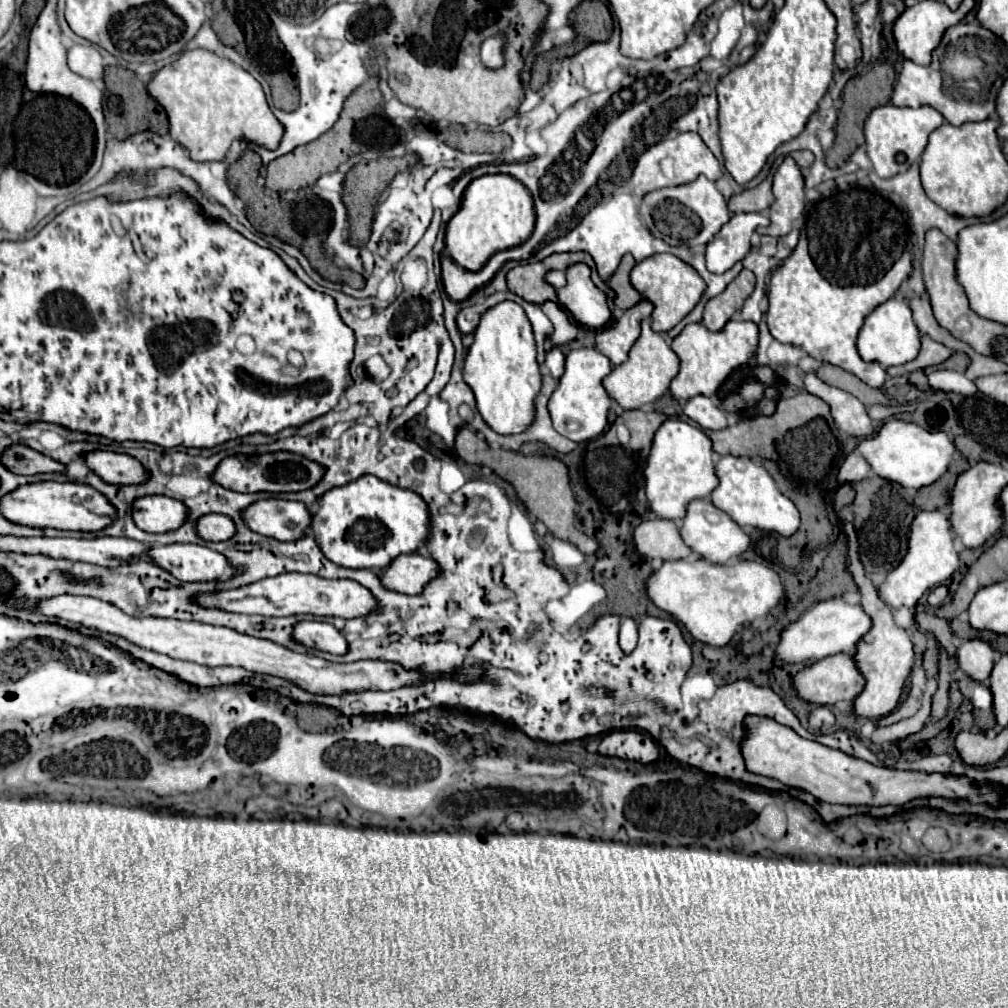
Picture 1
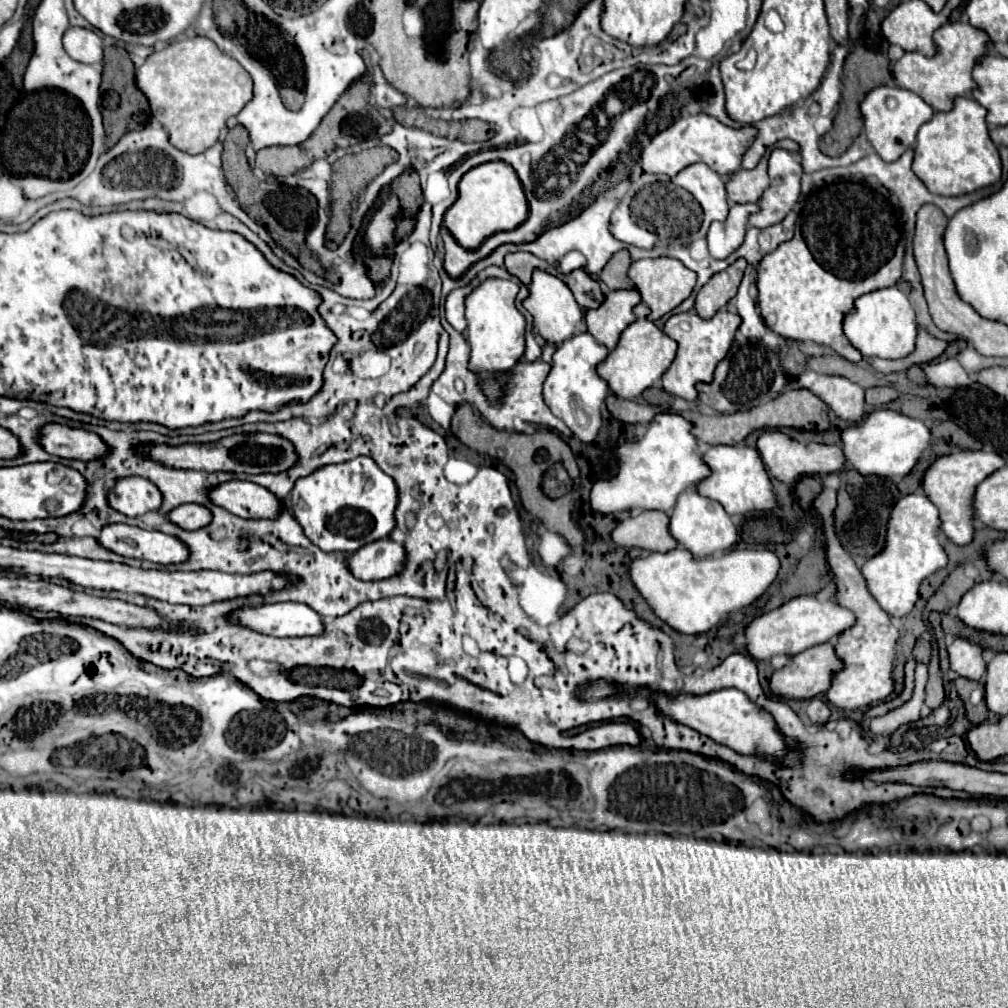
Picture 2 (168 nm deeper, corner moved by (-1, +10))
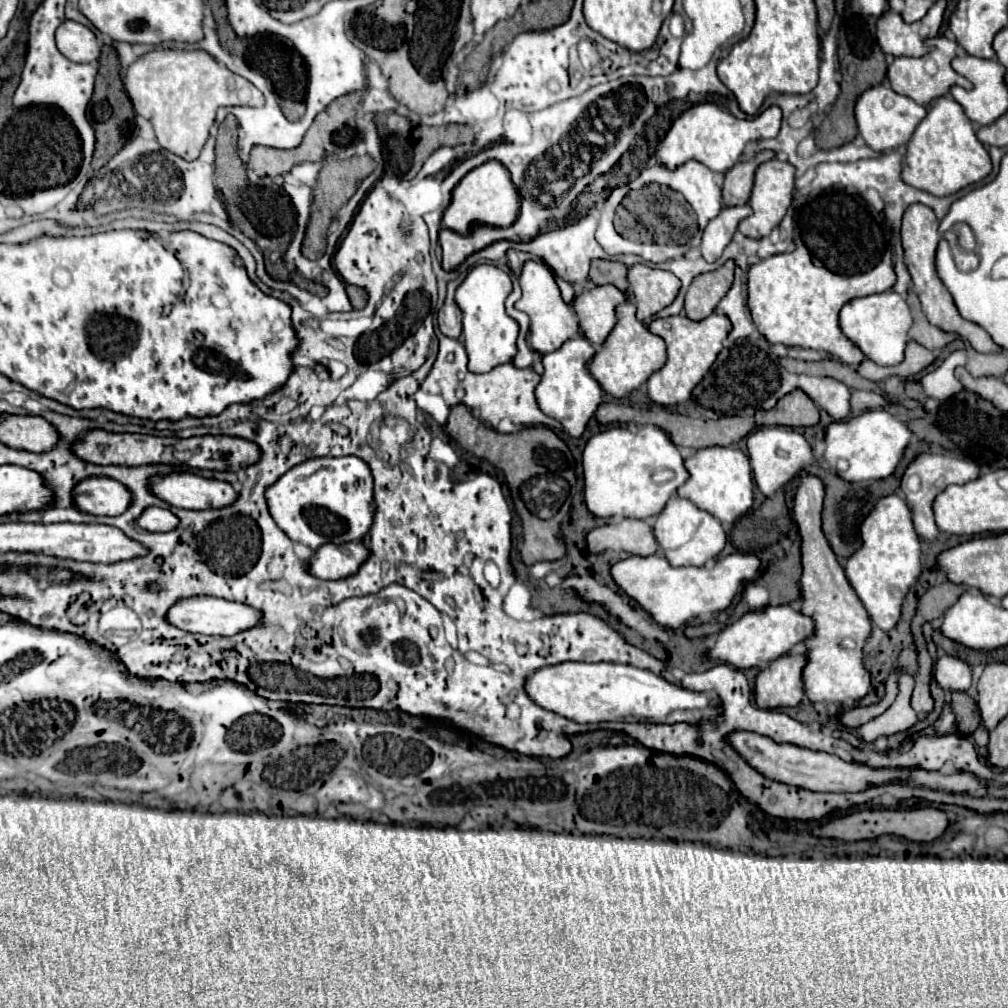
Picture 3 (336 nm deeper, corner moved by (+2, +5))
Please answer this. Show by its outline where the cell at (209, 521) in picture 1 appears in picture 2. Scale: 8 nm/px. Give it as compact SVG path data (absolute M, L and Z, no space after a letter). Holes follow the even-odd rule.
M180 505L170 513L170 521L182 529L202 529L210 525L212 513L204 505Z

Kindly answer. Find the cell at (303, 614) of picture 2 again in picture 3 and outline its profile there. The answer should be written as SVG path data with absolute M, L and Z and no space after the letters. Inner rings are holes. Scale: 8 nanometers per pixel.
M191 596L177 600L167 610L167 622L175 628L181 628L185 632L199 632L199 634L213 634L213 636L233 636L249 626L255 626L261 620L261 614L253 610L251 606L241 606L237 602L221 600L215 596Z

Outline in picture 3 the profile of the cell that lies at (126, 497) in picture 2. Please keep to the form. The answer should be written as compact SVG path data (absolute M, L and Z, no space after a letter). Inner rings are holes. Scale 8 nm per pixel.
M85 478L75 484L71 498L77 510L95 516L117 516L129 508L129 490L113 478Z

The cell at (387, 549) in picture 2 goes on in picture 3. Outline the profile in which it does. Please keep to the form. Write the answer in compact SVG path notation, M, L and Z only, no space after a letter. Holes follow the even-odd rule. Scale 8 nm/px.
M327 542L325 546L315 550L313 558L307 564L307 572L323 580L345 578L345 574L355 574L361 562L365 562L363 542L345 542L345 544Z

